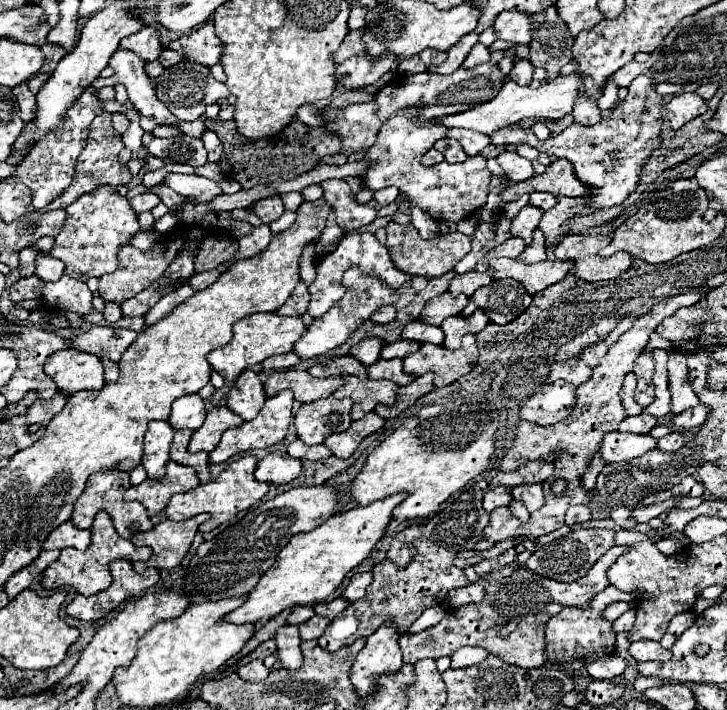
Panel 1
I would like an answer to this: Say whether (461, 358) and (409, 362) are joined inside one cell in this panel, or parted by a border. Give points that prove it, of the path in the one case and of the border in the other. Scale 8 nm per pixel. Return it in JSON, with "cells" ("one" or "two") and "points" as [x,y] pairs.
{"cells":"one","points":[[435,360]]}

